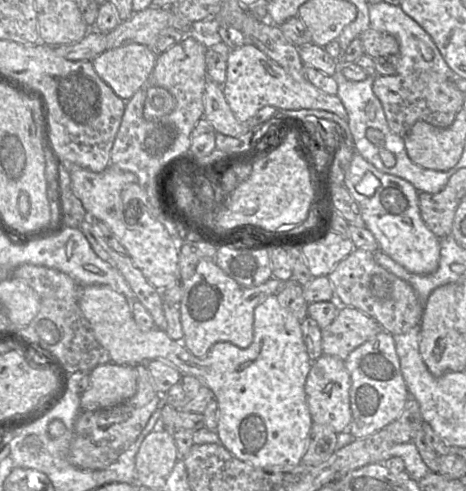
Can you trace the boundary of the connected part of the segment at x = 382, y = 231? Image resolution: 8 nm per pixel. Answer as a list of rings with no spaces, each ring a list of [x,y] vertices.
[[[355,153],[347,170],[345,185],[358,203],[366,228],[378,241],[380,251],[414,274],[428,275],[437,270],[440,239],[423,221],[419,192],[410,182],[379,171],[359,153]]]

